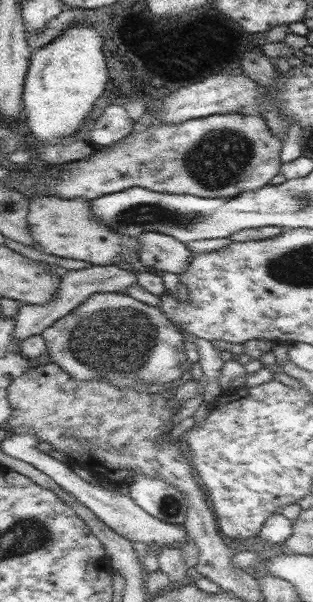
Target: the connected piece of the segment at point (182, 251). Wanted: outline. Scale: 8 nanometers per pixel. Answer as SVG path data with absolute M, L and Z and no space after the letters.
M148 232L140 234L138 241L141 263L153 271L162 270L166 274L179 275L190 264L193 252L173 236Z

